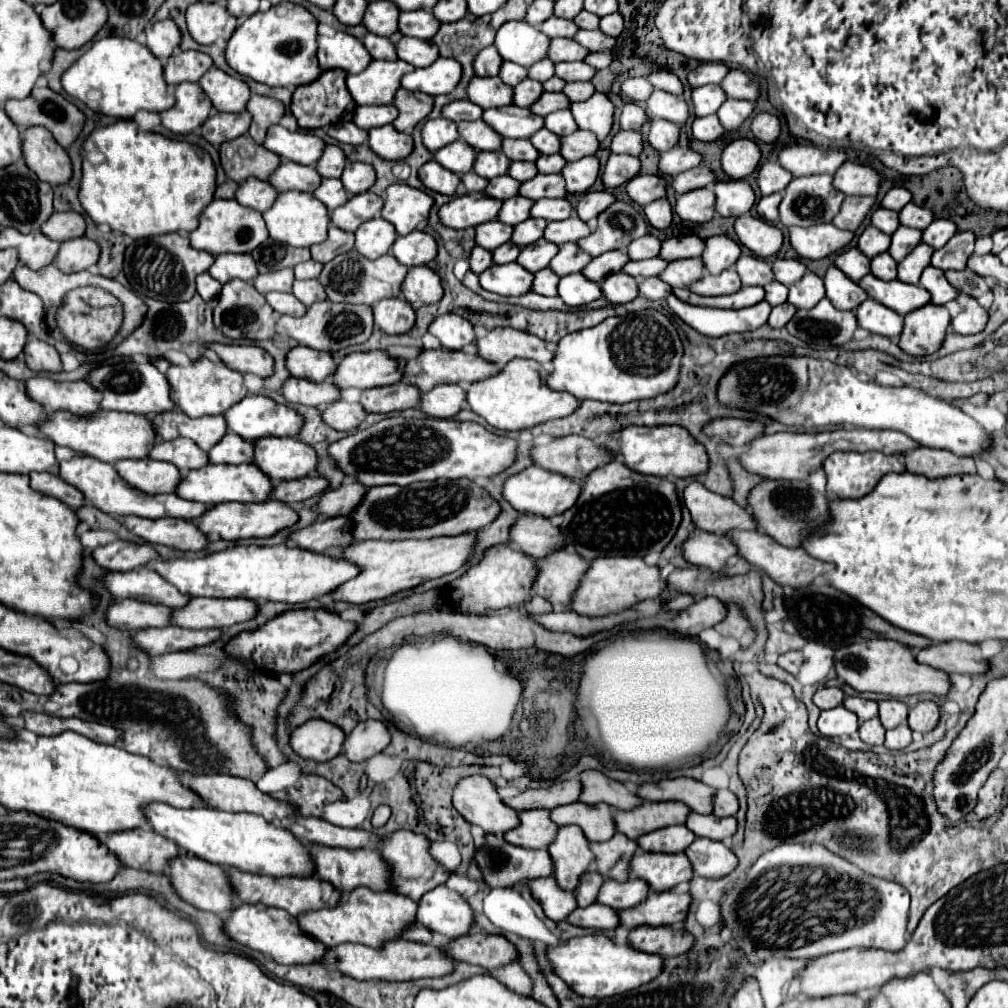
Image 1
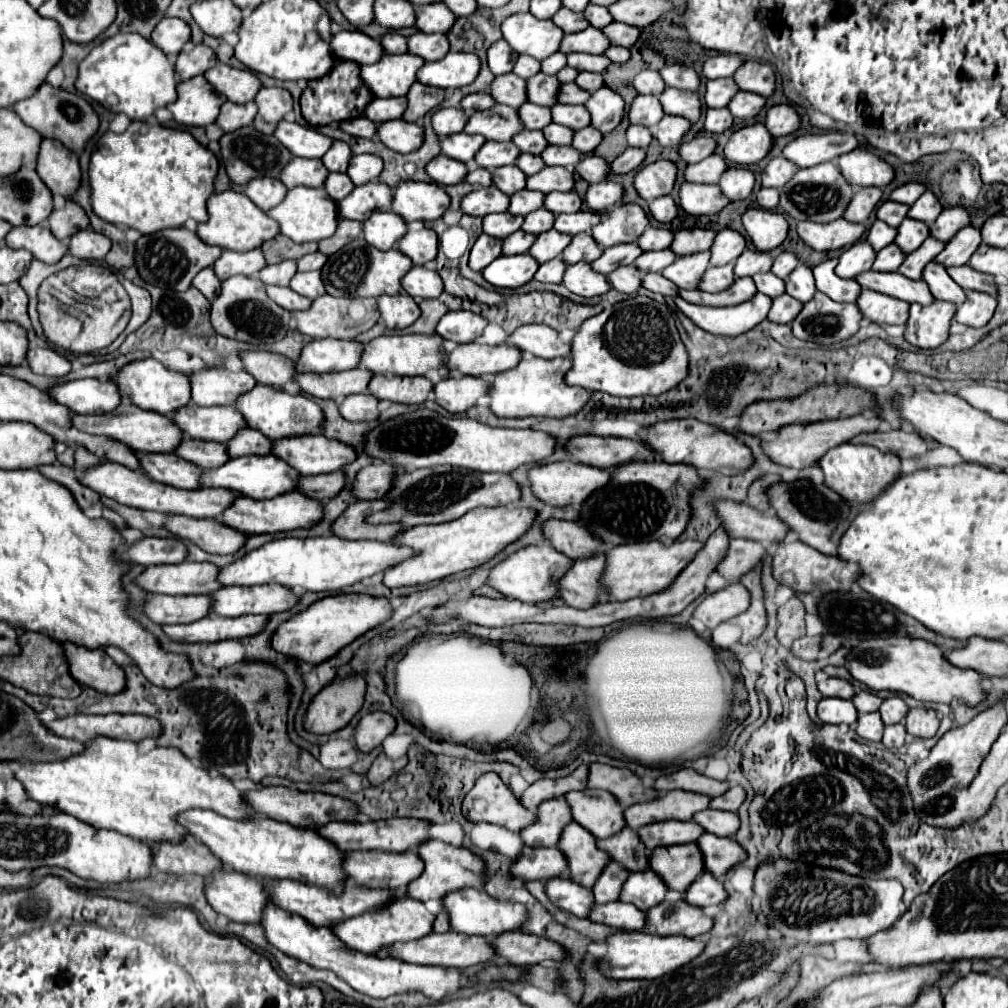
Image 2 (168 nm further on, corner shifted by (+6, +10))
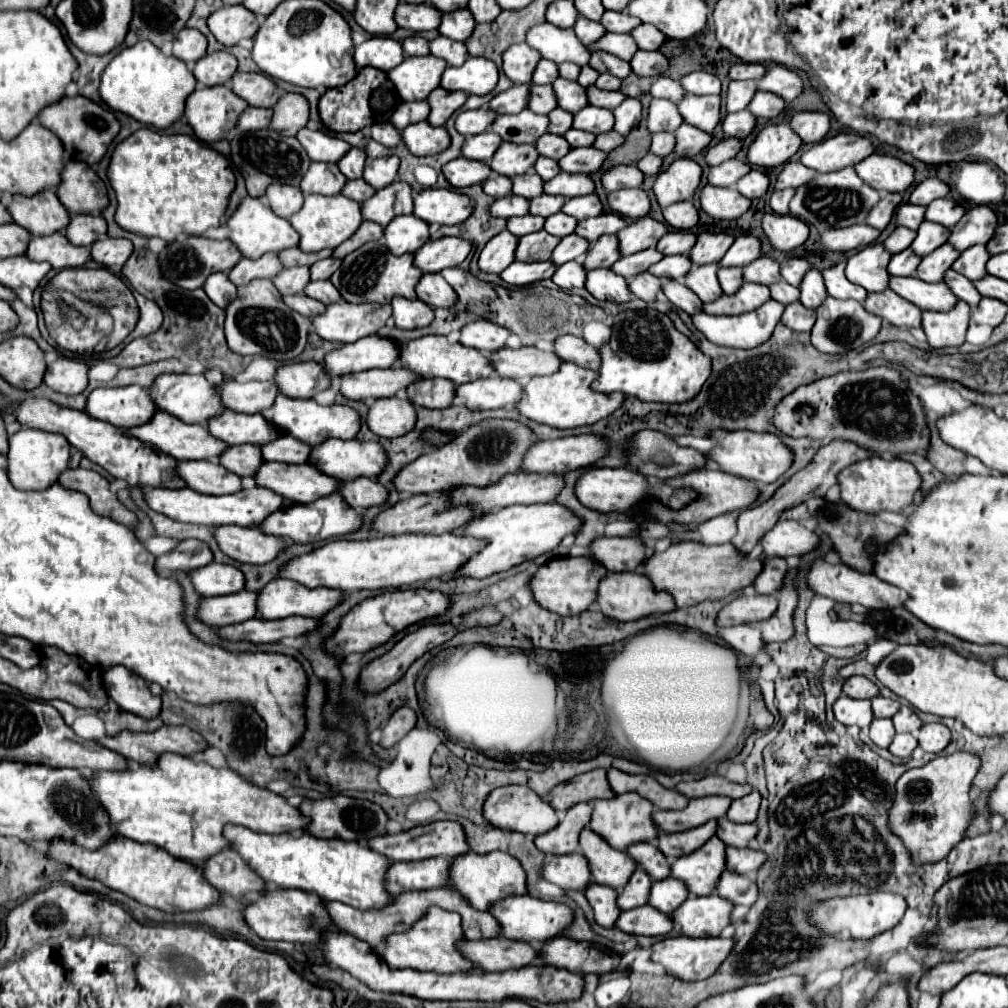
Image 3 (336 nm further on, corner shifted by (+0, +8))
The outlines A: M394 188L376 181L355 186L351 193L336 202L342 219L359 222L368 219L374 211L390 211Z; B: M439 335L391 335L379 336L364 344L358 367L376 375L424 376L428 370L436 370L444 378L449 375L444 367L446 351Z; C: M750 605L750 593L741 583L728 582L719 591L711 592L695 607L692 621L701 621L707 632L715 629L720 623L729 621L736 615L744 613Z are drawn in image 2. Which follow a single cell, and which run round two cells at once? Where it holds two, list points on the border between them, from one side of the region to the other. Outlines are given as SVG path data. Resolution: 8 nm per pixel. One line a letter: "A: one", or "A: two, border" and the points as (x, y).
A: one
B: one
C: one

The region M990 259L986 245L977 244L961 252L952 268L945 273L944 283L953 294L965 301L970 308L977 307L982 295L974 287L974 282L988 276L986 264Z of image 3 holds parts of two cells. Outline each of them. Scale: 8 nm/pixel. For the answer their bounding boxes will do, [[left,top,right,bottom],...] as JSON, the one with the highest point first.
[[952,244,990,282],[944,268,982,309]]

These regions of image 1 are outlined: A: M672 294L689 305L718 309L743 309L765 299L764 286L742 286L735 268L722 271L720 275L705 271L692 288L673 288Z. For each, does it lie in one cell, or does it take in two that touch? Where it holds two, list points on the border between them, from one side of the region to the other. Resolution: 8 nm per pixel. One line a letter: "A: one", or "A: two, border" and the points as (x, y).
A: two, border (742, 286), (735, 292), (723, 295), (702, 295), (689, 290)

